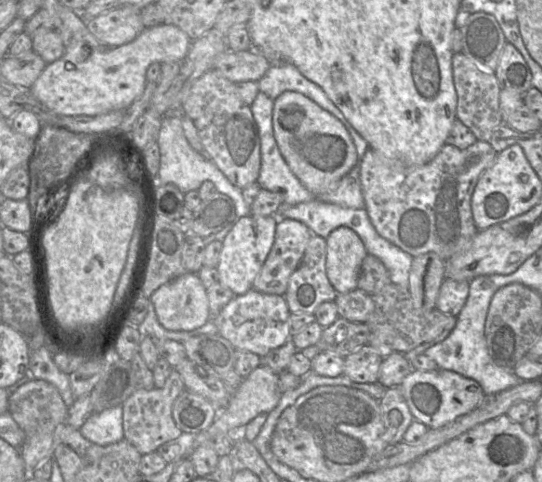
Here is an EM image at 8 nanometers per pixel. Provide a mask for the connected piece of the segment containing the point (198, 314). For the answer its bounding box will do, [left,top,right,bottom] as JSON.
[149,272,210,331]

